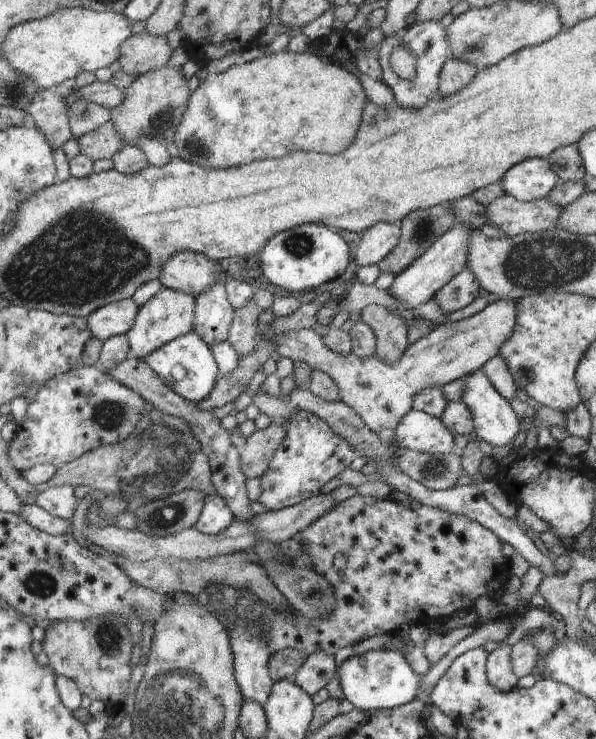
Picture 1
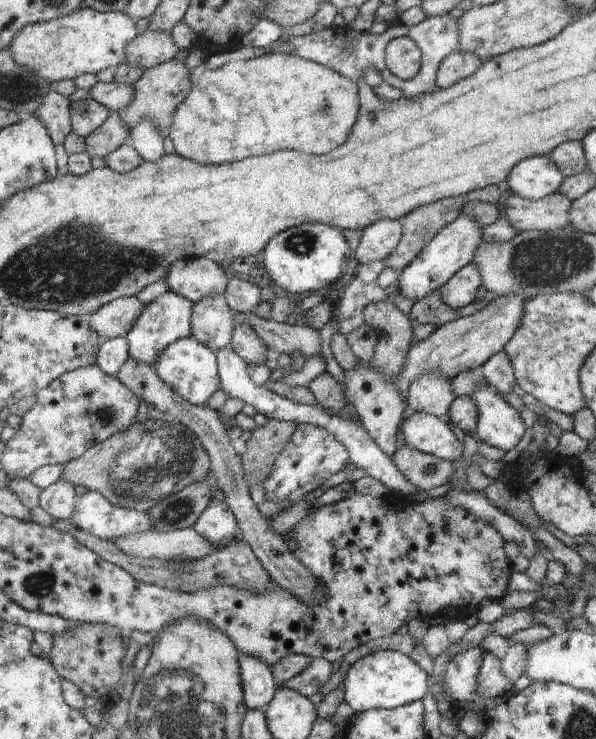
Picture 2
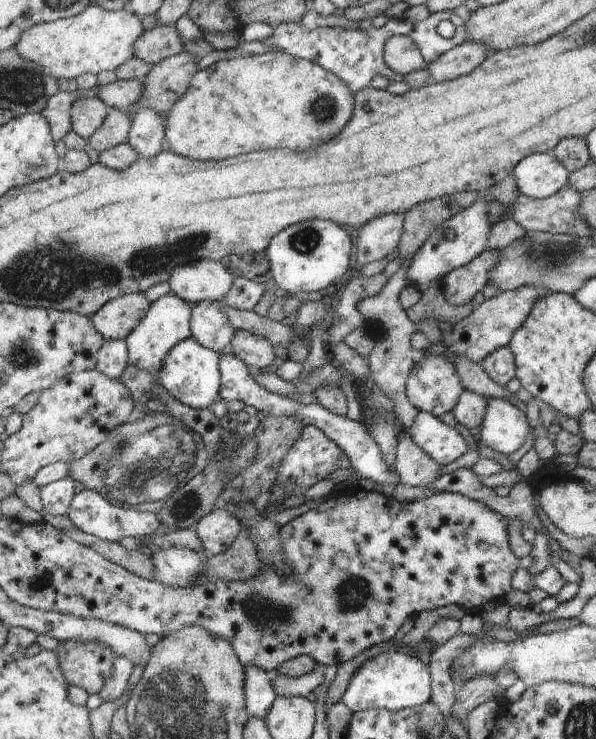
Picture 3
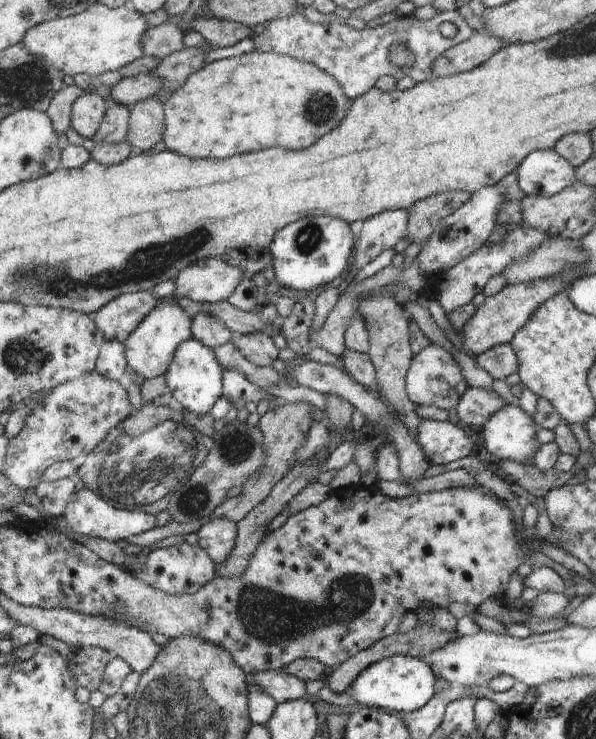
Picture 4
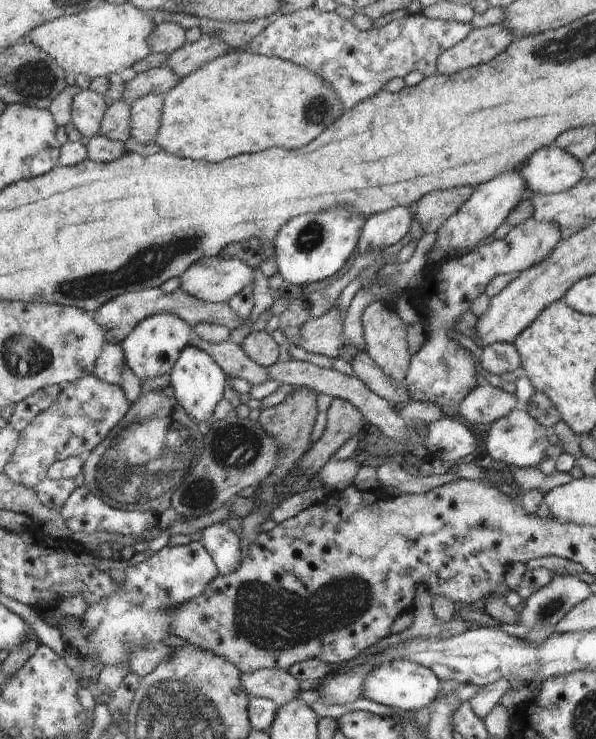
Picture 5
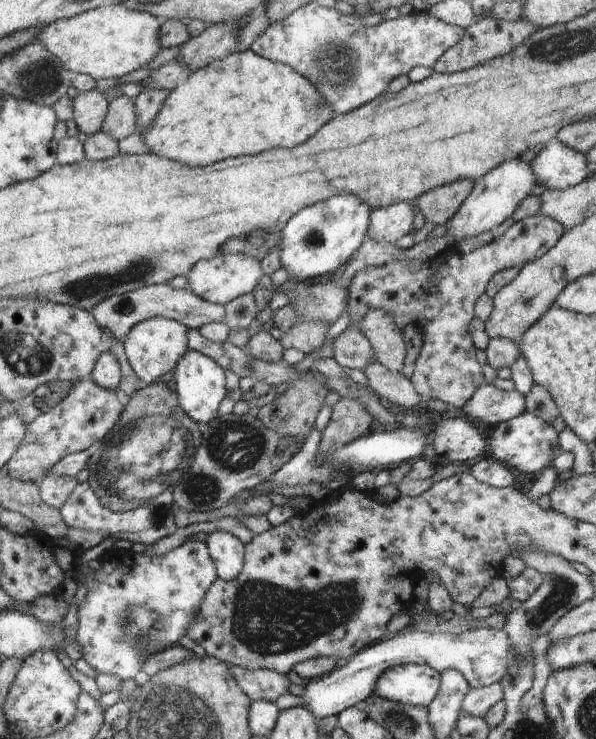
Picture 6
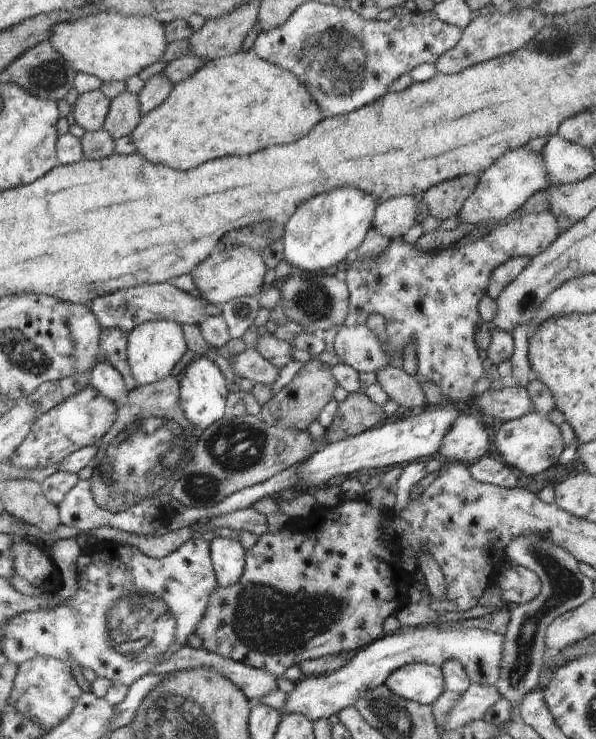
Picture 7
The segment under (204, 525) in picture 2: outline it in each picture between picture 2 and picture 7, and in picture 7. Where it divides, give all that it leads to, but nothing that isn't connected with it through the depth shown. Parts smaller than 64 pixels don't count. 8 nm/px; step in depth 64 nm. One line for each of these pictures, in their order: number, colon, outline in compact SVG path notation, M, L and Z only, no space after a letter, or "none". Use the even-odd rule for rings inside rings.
3: M215 506L193 526L193 530L201 540L205 554L215 556L231 546L231 542L239 536L241 526L229 510L225 510L223 506Z
4: M209 520L203 522L197 530L199 548L203 548L215 564L221 564L235 546L237 524L233 520Z
5: M215 524L201 530L199 544L211 556L213 564L219 570L219 576L227 576L235 572L235 568L241 562L239 536L235 536L235 532L231 532L227 524Z
6: M213 530L205 546L209 550L209 556L213 560L213 566L217 570L219 580L233 580L239 576L243 568L243 558L245 558L245 544L241 544L235 536L223 530Z
7: M213 538L209 542L213 572L217 578L217 586L233 586L245 568L245 550L239 542L229 538Z

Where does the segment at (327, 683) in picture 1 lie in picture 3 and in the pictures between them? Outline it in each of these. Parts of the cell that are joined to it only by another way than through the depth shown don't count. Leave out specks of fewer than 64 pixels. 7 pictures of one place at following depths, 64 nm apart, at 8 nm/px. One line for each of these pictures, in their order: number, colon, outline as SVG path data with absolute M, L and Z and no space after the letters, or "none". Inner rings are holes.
2: M313 658L301 674L293 676L291 680L285 680L279 686L287 686L291 690L297 690L299 694L309 698L311 694L327 690L331 686L331 682L333 682L331 662L325 662L321 658Z
3: M317 664L313 666L311 672L307 672L307 676L299 676L299 678L287 678L287 676L279 676L275 670L267 672L271 678L271 686L275 690L275 696L287 696L287 698L305 698L309 692L313 692L319 684L323 684L323 672L325 666Z

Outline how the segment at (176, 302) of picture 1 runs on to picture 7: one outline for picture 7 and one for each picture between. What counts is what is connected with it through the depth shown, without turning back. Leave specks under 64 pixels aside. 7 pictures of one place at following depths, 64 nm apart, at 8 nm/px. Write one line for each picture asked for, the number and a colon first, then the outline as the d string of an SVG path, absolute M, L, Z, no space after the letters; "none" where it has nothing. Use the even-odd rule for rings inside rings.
2: M169 290L161 296L157 296L153 302L145 304L139 318L135 320L133 328L125 336L127 344L129 344L129 358L149 364L153 368L161 350L165 350L175 340L191 336L191 312L193 312L193 302L189 302L187 298L181 298L179 294L169 292Z
3: M169 292L167 296L155 300L149 306L149 310L145 312L145 316L139 320L135 330L125 338L129 364L133 364L135 368L141 368L149 374L155 374L163 366L163 358L167 356L167 352L177 342L191 338L191 324L189 322L191 322L191 304L181 300L179 296Z
4: M163 300L147 314L147 318L143 322L139 322L139 326L123 342L127 366L133 372L137 372L143 380L151 380L151 378L155 378L159 374L165 374L167 366L169 366L169 362L171 362L171 358L173 358L173 354L177 350L177 346L181 342L191 340L191 338L193 338L191 320L185 314L185 310L177 302Z
5: M161 312L161 314L153 314L153 316L145 318L119 344L123 350L123 356L125 356L127 368L141 382L151 380L151 378L161 376L161 374L169 374L175 360L179 358L179 352L189 344L191 332L193 332L191 326L187 322L183 322L177 314L171 314L171 312Z
6: M151 318L135 324L121 344L131 370L141 382L149 386L149 384L155 384L163 374L175 370L179 358L187 350L187 326L169 318Z
7: M151 320L135 326L127 334L127 364L131 370L133 380L139 386L149 386L153 382L169 378L169 372L179 362L183 352L187 350L181 324L169 320Z

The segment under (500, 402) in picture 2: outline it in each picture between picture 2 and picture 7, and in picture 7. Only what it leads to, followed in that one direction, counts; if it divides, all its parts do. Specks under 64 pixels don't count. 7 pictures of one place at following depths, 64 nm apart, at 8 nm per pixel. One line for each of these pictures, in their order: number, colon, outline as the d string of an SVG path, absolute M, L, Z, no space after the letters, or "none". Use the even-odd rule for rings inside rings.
3: M485 398L485 414L479 424L479 444L493 448L497 454L507 458L511 452L521 448L529 428L527 416L511 402Z
4: M503 406L483 424L483 446L491 456L497 456L497 460L523 464L527 458L533 458L535 448L539 448L537 430L533 418L521 408Z
5: M515 408L509 414L505 414L505 416L501 416L489 424L489 430L485 434L485 450L493 460L501 460L509 468L511 466L515 466L515 468L539 468L537 462L545 456L545 448L549 446L547 436L551 436L551 434L555 434L555 432L543 428L525 410Z
6: M523 412L507 422L501 422L493 428L491 432L491 438L489 438L489 452L491 452L491 458L497 460L497 462L505 462L507 468L517 468L519 470L519 476L533 476L535 472L541 472L549 462L553 462L559 454L561 454L561 448L559 448L559 434L555 432L555 428L547 422L543 422L541 418L537 416L531 416L529 412Z
7: M531 412L517 420L497 424L497 432L493 436L493 446L503 464L513 468L519 476L533 476L533 474L539 474L557 464L557 458L563 452L565 442L563 442L561 430L547 416Z

